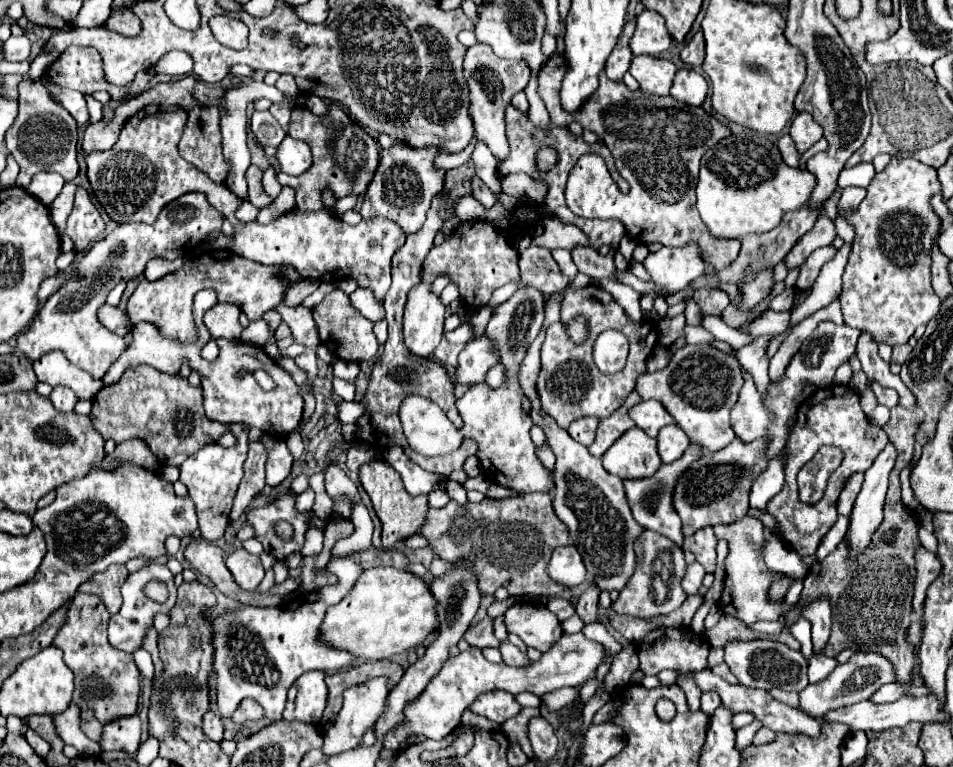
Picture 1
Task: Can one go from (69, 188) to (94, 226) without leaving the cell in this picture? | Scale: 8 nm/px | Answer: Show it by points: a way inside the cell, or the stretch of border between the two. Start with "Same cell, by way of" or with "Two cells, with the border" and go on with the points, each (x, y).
Two cells, with the border (65, 234), (65, 225), (68, 216), (70, 215), (70, 212), (73, 208), (73, 201), (75, 198), (77, 187)

